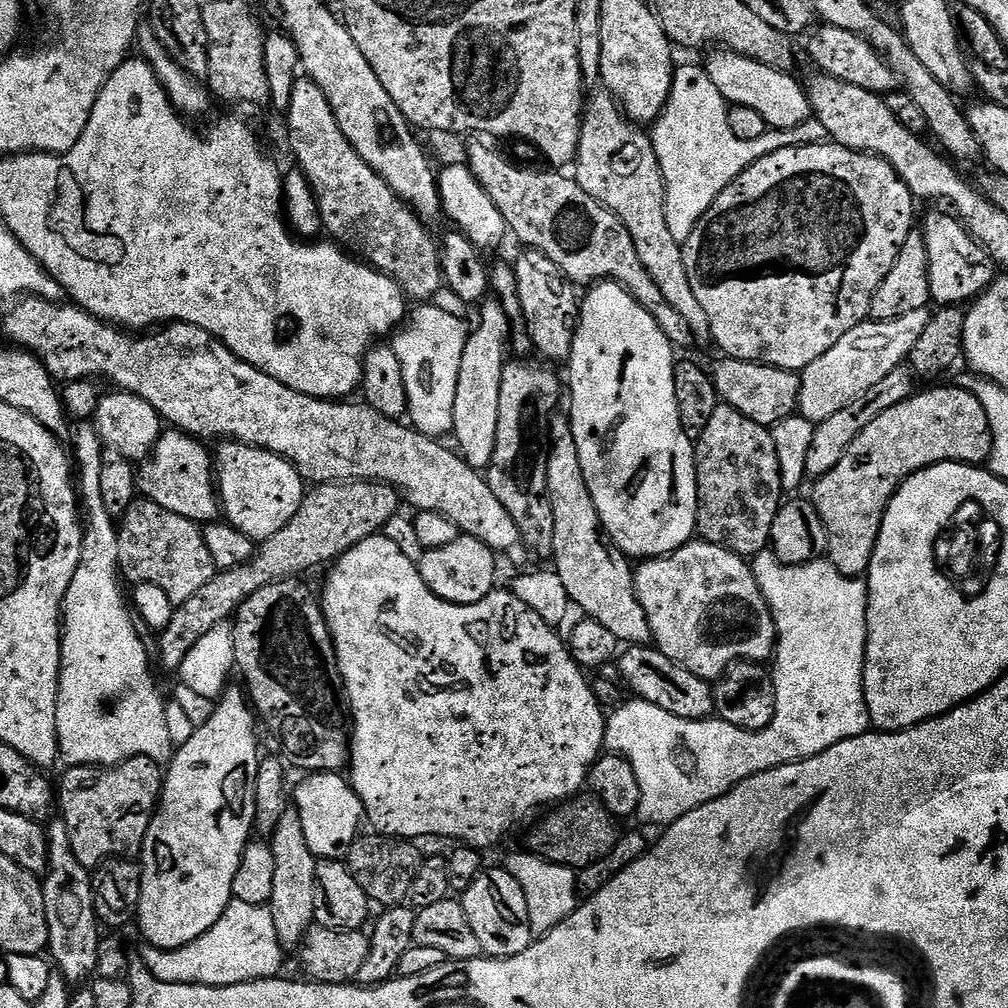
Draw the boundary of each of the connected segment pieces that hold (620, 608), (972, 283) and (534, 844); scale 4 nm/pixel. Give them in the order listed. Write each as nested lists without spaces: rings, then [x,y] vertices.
[[[567,415],[553,416],[548,425],[546,486],[554,510],[554,546],[550,560],[556,563],[554,571],[562,578],[569,601],[575,607],[577,604],[587,619],[602,622],[621,645],[651,645],[652,631],[646,610],[642,610],[642,602],[638,602],[633,561],[609,538],[602,526],[598,506],[594,506],[590,486],[586,486],[582,458],[578,458],[578,442]]]
[[[932,210],[924,220],[922,235],[928,247],[930,294],[937,305],[960,306],[963,300],[971,302],[996,280],[998,266],[990,254],[948,213]]]
[[[591,794],[573,796],[545,811],[543,816],[544,820],[537,819],[531,825],[533,828],[528,832],[527,851],[573,870],[590,866],[598,862],[598,858],[606,858],[622,835],[622,828],[616,825],[619,824],[617,817],[612,816],[604,803]]]

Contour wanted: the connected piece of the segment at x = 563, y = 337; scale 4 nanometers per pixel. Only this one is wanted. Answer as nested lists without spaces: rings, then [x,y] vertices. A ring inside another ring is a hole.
[[[524,250],[521,253],[521,256],[514,260],[514,267],[516,281],[518,282],[518,298],[522,302],[524,323],[528,336],[532,340],[532,347],[537,353],[540,351],[545,356],[541,356],[545,361],[567,361],[568,357],[572,355],[572,343],[576,337],[576,326],[580,323],[581,297],[579,295],[576,297],[577,289],[572,281],[567,280],[564,273],[554,266],[554,262],[547,260],[541,252]]]

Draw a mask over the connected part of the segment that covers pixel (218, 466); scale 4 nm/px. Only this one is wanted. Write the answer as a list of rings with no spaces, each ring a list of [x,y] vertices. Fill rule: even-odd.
[[[224,442],[214,452],[214,483],[218,489],[218,504],[226,515],[227,523],[246,534],[253,542],[261,542],[282,530],[294,518],[299,504],[306,493],[306,482],[298,470],[288,460],[275,456],[261,448],[252,448],[248,444]]]

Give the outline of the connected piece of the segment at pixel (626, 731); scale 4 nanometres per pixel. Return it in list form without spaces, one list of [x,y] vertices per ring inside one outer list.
[[[765,550],[754,557],[751,565],[754,578],[770,606],[772,617],[776,623],[776,650],[774,659],[770,664],[773,688],[776,691],[776,713],[765,729],[760,729],[757,732],[747,732],[745,729],[739,729],[738,726],[728,725],[726,721],[719,718],[706,720],[678,718],[674,714],[662,710],[662,706],[654,706],[650,702],[639,698],[629,699],[615,709],[607,717],[604,726],[604,747],[609,753],[626,758],[626,762],[630,762],[630,766],[634,766],[634,775],[638,778],[638,790],[642,790],[638,816],[639,819],[644,819],[648,824],[660,824],[659,826],[673,824],[678,818],[690,814],[690,810],[698,810],[698,806],[722,798],[730,790],[734,790],[734,786],[738,786],[766,770],[774,770],[780,768],[783,764],[793,764],[799,760],[817,756],[822,754],[822,750],[830,750],[830,746],[838,746],[838,742],[846,742],[846,738],[858,738],[863,732],[869,731],[868,707],[864,697],[864,655],[866,654],[866,642],[868,641],[867,583],[863,579],[842,574],[827,558],[821,558],[802,566],[790,566],[789,564],[780,563],[779,558],[771,550]]]

